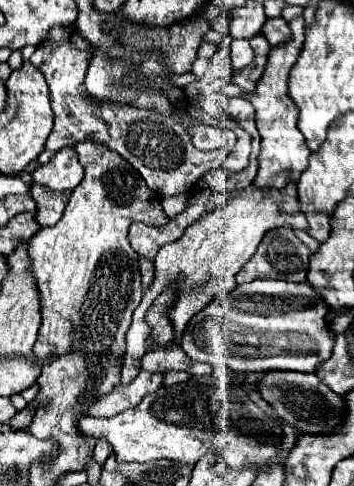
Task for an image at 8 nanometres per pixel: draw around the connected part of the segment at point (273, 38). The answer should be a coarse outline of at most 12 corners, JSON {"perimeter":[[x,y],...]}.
{"perimeter":[[267,19],[261,33],[271,45],[291,37],[287,21]]}

